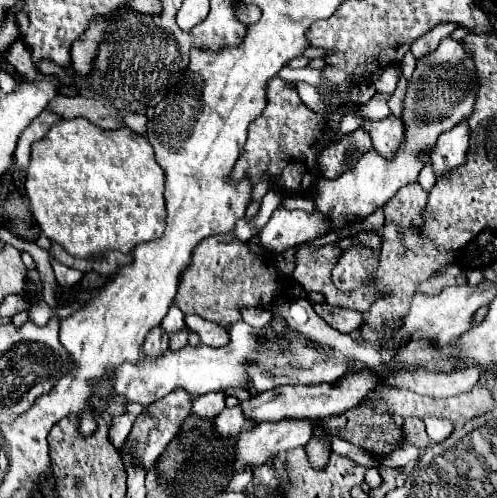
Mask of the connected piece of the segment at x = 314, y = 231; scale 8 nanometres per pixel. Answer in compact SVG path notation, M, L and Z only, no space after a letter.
M277 208L263 228L263 246L271 252L283 252L303 242L315 240L327 234L327 224L319 212L283 210Z

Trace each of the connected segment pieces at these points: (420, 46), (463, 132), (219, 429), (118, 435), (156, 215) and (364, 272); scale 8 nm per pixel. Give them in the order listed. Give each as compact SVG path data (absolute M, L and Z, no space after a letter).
M439 24L439 28L433 28L431 32L427 32L427 36L421 36L419 40L415 40L415 44L411 44L413 56L419 60L423 56L433 54L435 48L441 44L441 40L447 38L453 30L455 30L455 24Z
M457 124L453 130L443 132L433 150L433 168L435 174L447 172L459 164L463 164L465 156L467 156L467 124Z
M239 406L225 408L213 422L213 432L223 438L235 438L245 428L245 416Z
M121 414L121 416L113 416L111 418L111 428L109 428L109 442L119 448L127 434L131 432L131 416L129 414Z
M73 118L73 120L59 120L57 124L51 126L51 132L47 132L47 136L41 140L41 144L35 144L33 154L31 154L31 164L27 168L27 180L25 180L25 190L31 202L31 212L33 218L37 220L39 228L43 230L43 234L61 244L71 256L75 258L83 258L83 260L91 260L91 262L99 262L107 250L119 250L123 254L129 254L137 244L147 242L147 240L155 240L157 236L163 234L163 222L165 222L165 200L163 200L163 170L159 168L159 164L155 162L155 154L151 144L145 140L145 136L139 136L135 132L131 132L129 128L119 128L119 130L103 130L95 124L91 124L85 118Z
M353 244L351 248L347 248L335 268L333 268L333 282L341 292L349 292L349 290L357 290L361 286L365 286L367 280L371 280L373 272L379 266L379 256L381 252L377 248L369 248L363 244Z

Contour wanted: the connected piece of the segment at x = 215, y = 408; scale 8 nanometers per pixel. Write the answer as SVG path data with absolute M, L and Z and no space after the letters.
M211 392L207 396L199 396L199 400L193 400L191 414L199 418L213 418L225 408L225 396L221 392Z

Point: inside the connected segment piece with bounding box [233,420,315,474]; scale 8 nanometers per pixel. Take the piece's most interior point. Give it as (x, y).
(254, 447)

